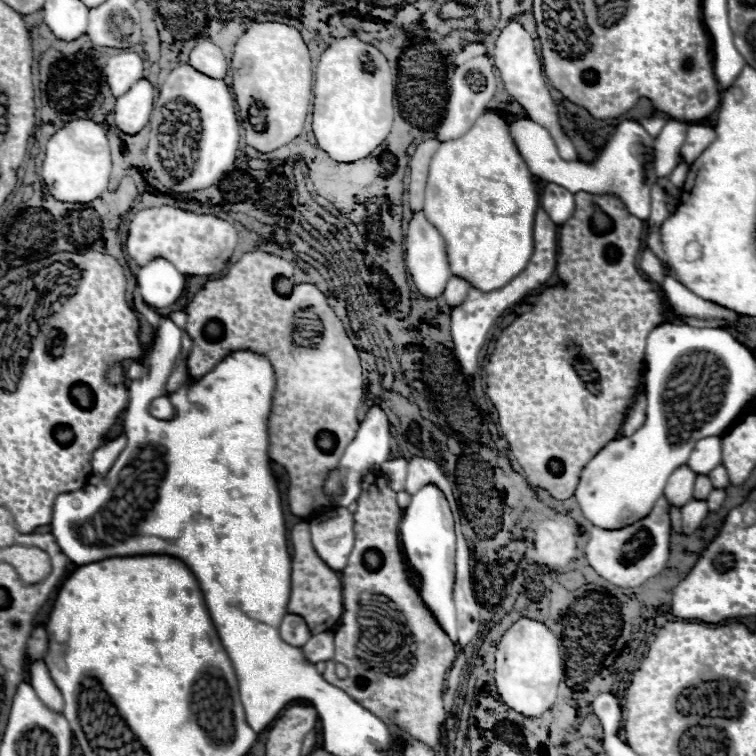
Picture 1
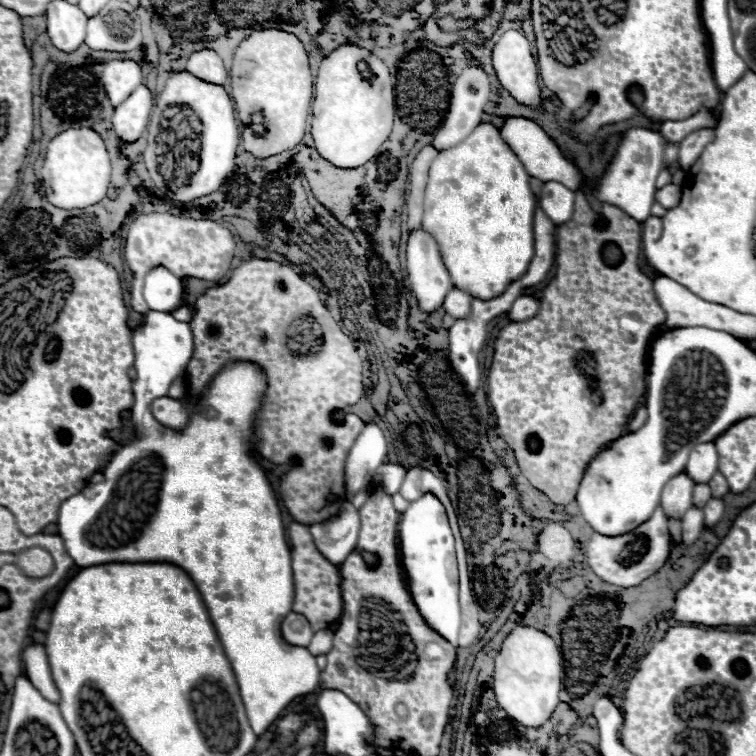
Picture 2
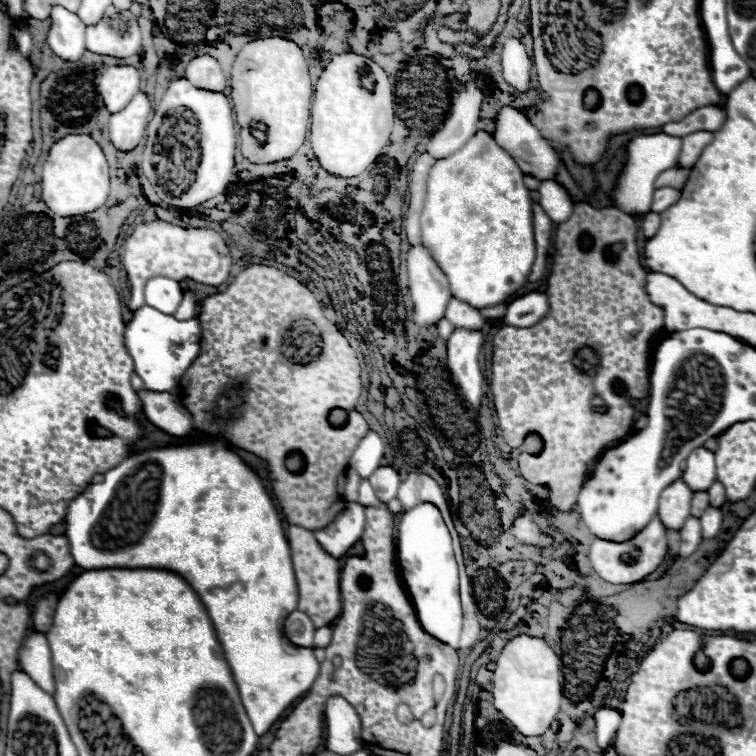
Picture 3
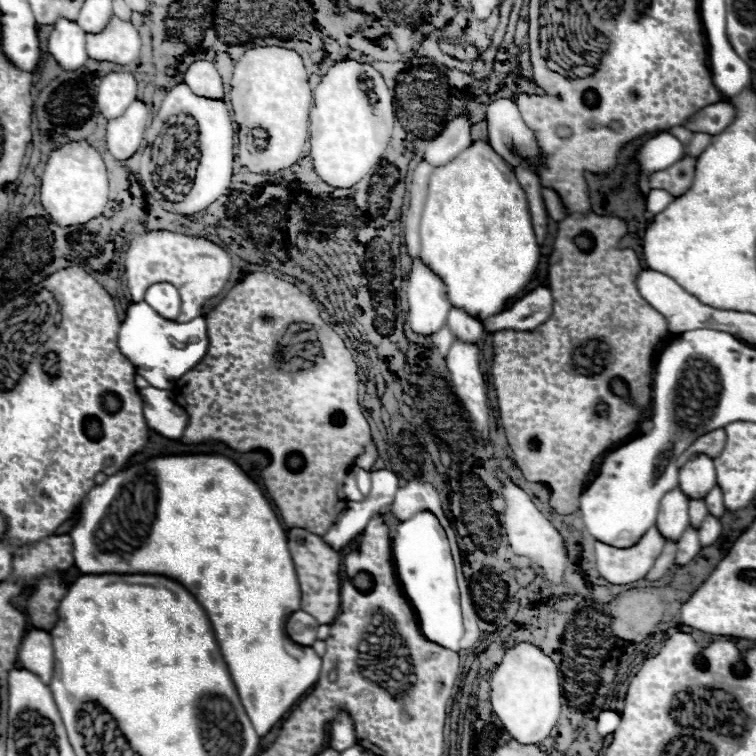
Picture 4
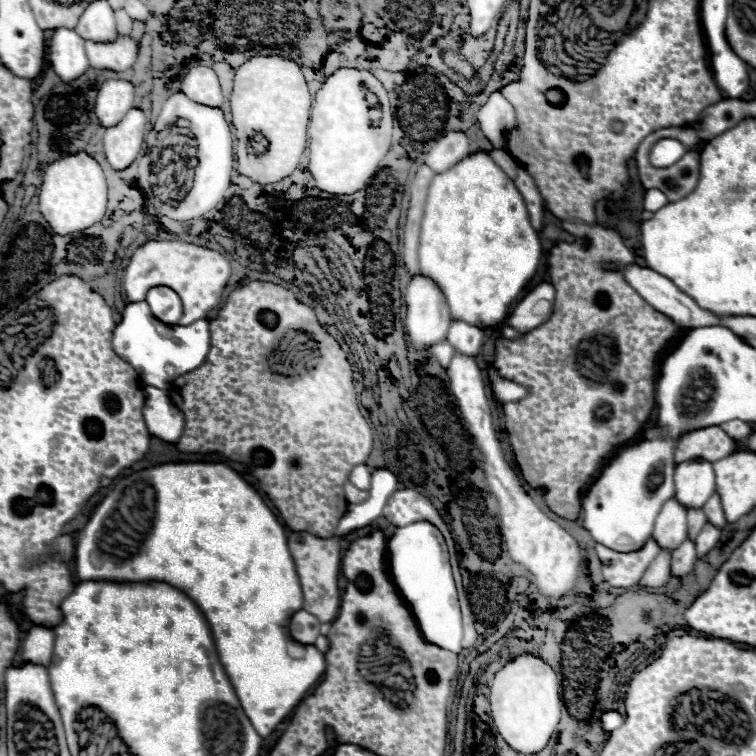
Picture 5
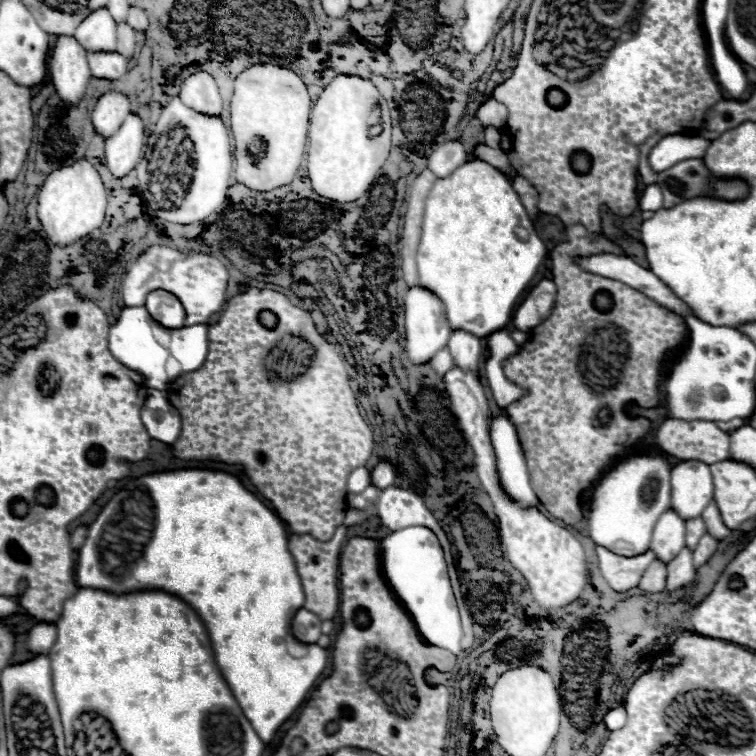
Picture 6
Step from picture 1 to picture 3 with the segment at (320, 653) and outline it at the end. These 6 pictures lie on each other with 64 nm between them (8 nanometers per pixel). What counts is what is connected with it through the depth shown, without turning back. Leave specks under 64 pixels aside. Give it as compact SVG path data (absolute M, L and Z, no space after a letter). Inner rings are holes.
M324 626L324 628L316 630L316 634L314 634L314 644L312 644L312 648L326 648L326 646L330 644L330 640L332 640L332 630L330 630L328 626Z

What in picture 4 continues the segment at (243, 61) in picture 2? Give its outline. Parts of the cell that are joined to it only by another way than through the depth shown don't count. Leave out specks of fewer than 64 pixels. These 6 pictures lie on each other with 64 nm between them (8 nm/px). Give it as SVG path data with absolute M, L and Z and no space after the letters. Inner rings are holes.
M256 46L236 62L236 92L230 94L238 124L238 156L252 172L276 172L292 166L308 138L312 90L302 58L282 46Z

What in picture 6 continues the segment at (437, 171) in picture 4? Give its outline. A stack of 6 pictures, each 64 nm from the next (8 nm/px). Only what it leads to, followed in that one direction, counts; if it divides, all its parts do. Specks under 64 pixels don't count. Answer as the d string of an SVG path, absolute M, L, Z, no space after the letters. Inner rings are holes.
M470 160L452 176L436 178L426 198L416 264L420 284L432 288L446 304L450 328L464 328L476 336L506 328L518 298L546 256L548 248L536 234L510 178L492 164Z

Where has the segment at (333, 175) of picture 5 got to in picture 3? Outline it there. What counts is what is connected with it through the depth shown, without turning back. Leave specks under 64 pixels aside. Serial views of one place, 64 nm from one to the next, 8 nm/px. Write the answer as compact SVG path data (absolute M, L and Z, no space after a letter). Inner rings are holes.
M350 50L332 56L314 88L310 142L322 168L338 176L362 174L382 152L394 124L394 90L388 74L370 58Z

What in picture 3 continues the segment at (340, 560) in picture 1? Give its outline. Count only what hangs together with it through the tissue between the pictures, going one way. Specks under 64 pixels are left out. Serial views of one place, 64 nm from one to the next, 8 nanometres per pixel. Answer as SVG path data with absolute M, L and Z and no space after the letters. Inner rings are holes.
M346 502L346 508L326 528L314 530L318 544L332 556L342 558L358 540L364 528L364 506Z

